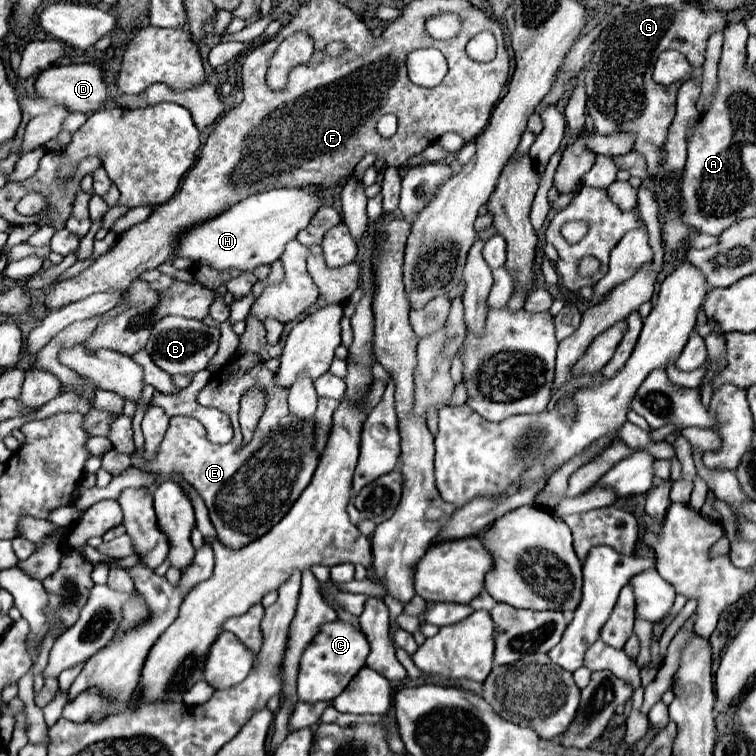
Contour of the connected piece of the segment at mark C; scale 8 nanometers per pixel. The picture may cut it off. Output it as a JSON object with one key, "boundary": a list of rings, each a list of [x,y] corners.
{"boundary":[[[341,620],[323,624],[301,656],[299,688],[297,688],[299,700],[307,700],[313,704],[319,700],[333,700],[335,696],[339,696],[351,682],[351,678],[365,666],[369,652],[371,648],[365,634],[353,624]]]}

